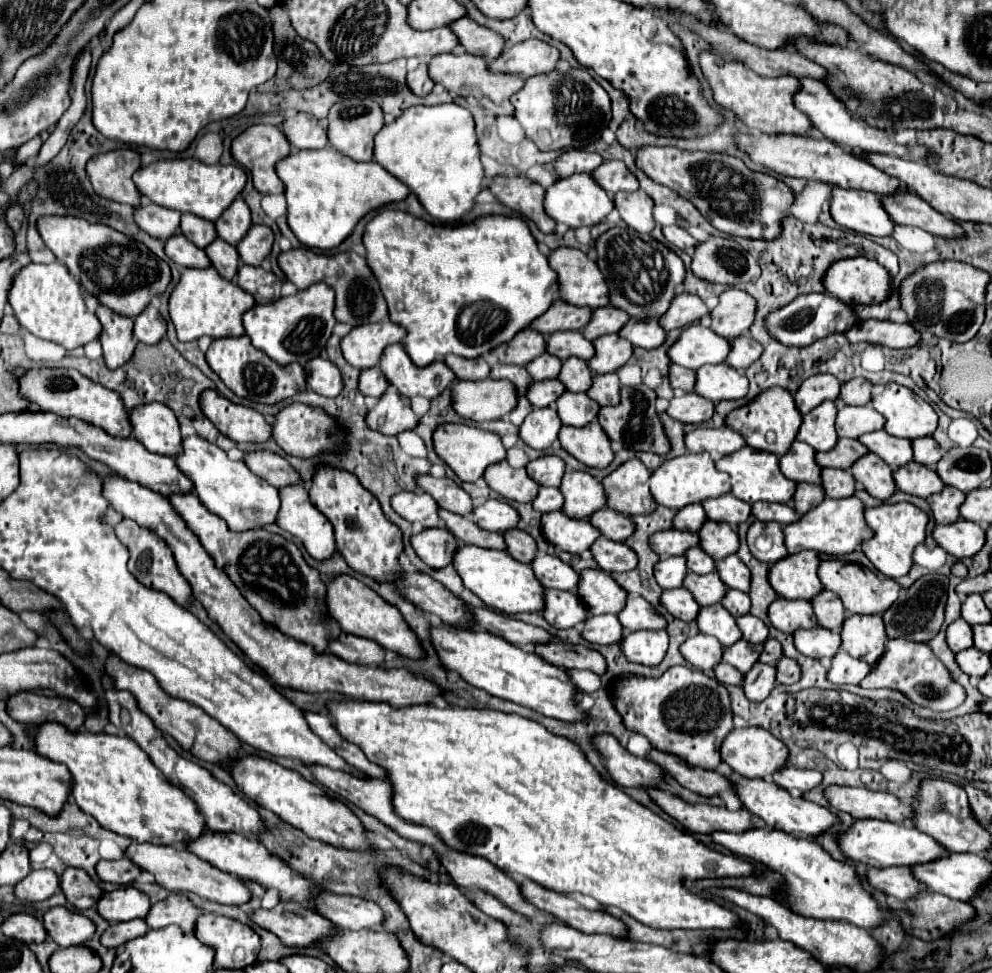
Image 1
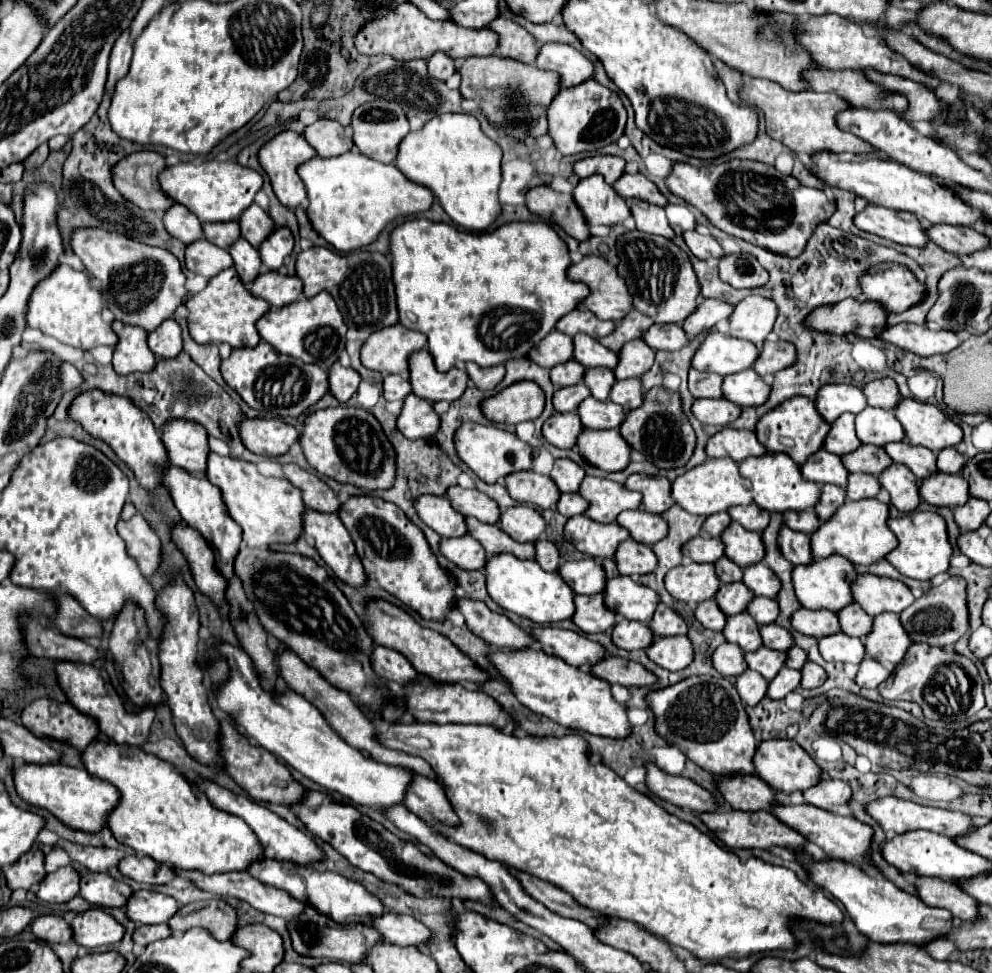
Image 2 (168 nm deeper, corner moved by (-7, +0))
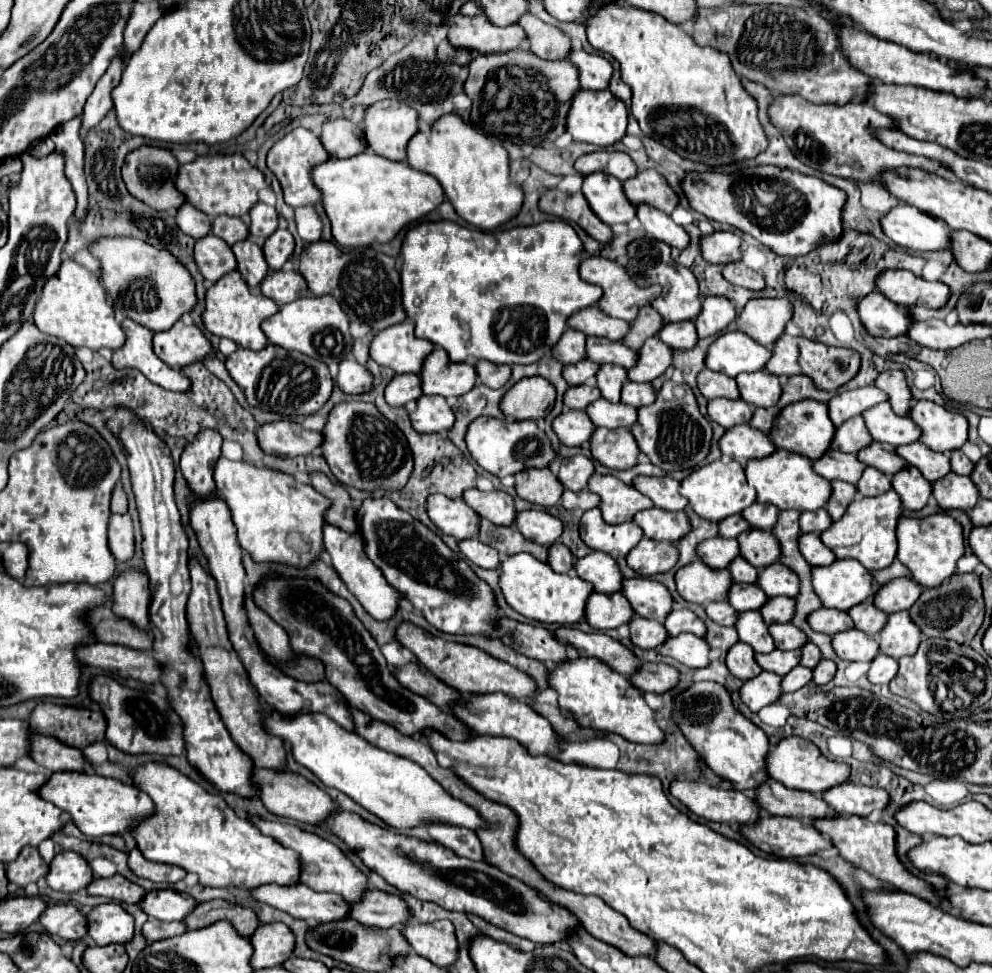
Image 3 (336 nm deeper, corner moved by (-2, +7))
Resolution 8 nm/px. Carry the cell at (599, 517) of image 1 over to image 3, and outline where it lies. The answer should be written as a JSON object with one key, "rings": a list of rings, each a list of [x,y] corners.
{"rings":[[[660,508],[642,510],[634,516],[634,522],[650,540],[680,540],[690,530],[690,522],[684,512],[668,512]]]}

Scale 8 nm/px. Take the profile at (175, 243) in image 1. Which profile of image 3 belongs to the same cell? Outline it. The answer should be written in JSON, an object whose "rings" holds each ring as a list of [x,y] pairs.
{"rings":[[[206,234],[204,238],[196,240],[194,262],[206,282],[216,282],[216,278],[236,268],[236,258],[230,246],[214,234]]]}

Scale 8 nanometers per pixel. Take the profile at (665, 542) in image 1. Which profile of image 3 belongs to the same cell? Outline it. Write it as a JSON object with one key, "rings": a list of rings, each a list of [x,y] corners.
{"rings":[[[720,536],[708,538],[708,540],[700,542],[700,546],[696,548],[696,556],[712,568],[726,568],[738,554],[740,554],[738,542],[728,540],[728,538],[724,540]]]}

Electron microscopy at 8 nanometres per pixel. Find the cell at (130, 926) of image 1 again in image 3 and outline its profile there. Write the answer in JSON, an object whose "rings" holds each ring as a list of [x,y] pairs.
{"rings":[[[150,918],[144,926],[142,926],[142,934],[148,942],[156,942],[156,940],[164,940],[164,938],[172,938],[186,932],[184,922],[160,922],[156,918]]]}

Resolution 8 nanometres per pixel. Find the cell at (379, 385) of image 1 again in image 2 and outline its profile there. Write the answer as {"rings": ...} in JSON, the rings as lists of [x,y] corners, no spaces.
{"rings":[[[389,375],[383,381],[383,397],[387,401],[403,401],[411,393],[411,381],[401,375]]]}

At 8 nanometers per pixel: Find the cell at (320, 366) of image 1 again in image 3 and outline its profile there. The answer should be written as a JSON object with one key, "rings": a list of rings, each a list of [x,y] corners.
{"rings":[[[344,360],[338,366],[336,384],[344,394],[362,394],[372,388],[372,374],[354,360]]]}

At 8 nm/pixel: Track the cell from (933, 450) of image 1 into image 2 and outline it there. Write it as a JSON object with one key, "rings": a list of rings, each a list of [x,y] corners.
{"rings":[[[943,449],[939,455],[937,455],[937,467],[939,471],[943,473],[959,473],[963,467],[965,467],[965,457],[957,451],[957,449]]]}

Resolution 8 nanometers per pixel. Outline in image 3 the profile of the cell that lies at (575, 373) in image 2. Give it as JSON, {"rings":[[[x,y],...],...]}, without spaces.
{"rings":[[[584,360],[584,362],[576,362],[576,364],[568,364],[564,366],[562,370],[562,376],[564,380],[570,384],[570,386],[578,386],[578,384],[584,384],[584,382],[590,382],[596,374],[600,366],[590,362],[590,360]]]}

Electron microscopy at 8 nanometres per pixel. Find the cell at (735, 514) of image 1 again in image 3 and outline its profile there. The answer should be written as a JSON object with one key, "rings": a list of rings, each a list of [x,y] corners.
{"rings":[[[754,502],[752,506],[748,506],[748,510],[744,510],[742,518],[746,518],[746,522],[752,528],[772,530],[772,526],[776,524],[776,518],[778,518],[778,510],[776,510],[776,506]]]}

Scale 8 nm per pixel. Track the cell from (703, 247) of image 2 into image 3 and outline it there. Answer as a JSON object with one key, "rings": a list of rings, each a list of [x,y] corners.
{"rings":[[[718,230],[700,238],[702,258],[712,264],[726,264],[726,262],[740,260],[738,246],[740,246],[740,236],[732,232]]]}

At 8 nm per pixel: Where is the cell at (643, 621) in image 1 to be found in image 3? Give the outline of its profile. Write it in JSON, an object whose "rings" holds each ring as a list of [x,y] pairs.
{"rings":[[[674,608],[668,614],[668,618],[664,620],[664,628],[666,628],[668,636],[678,636],[682,632],[692,632],[696,636],[706,634],[704,622],[694,612],[690,612],[688,608]]]}

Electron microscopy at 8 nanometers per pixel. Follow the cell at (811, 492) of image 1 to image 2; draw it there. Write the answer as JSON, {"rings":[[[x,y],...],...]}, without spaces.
{"rings":[[[823,485],[823,493],[821,493],[821,501],[817,503],[815,511],[821,517],[821,521],[829,521],[833,517],[833,513],[845,503],[847,495],[843,487],[837,485]]]}

